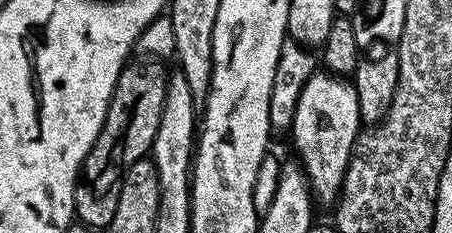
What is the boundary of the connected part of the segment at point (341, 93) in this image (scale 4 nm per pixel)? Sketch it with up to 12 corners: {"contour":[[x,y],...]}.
{"contour":[[311,75],[296,101],[297,162],[337,203],[362,126],[351,80]]}

